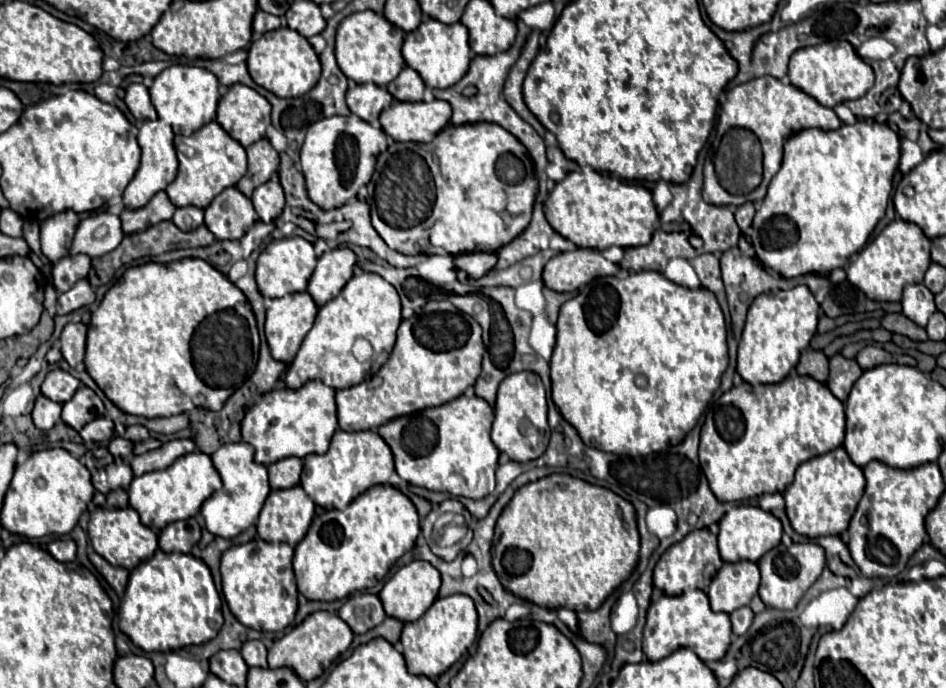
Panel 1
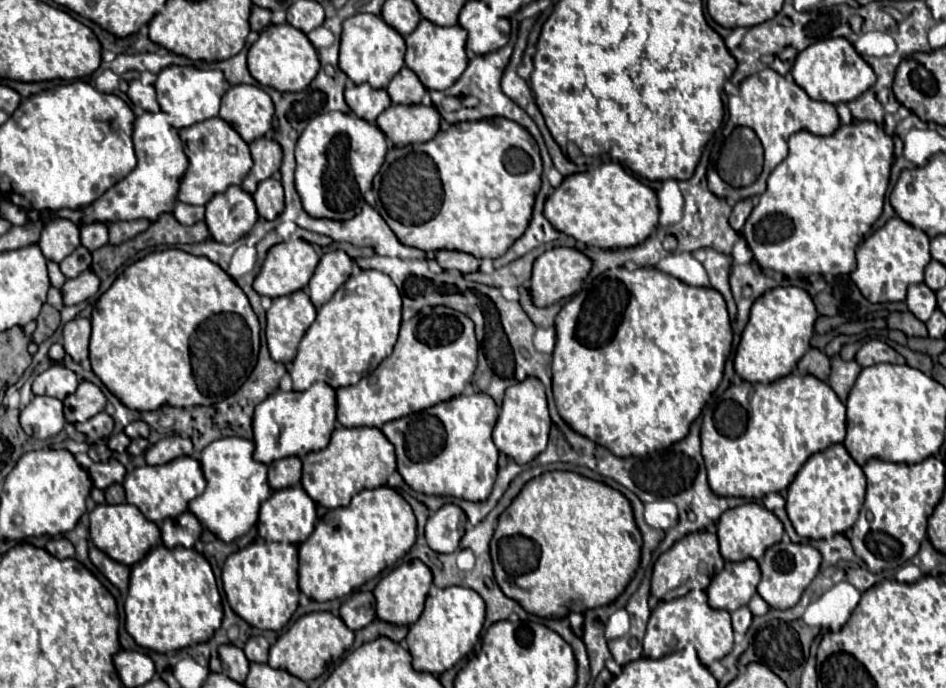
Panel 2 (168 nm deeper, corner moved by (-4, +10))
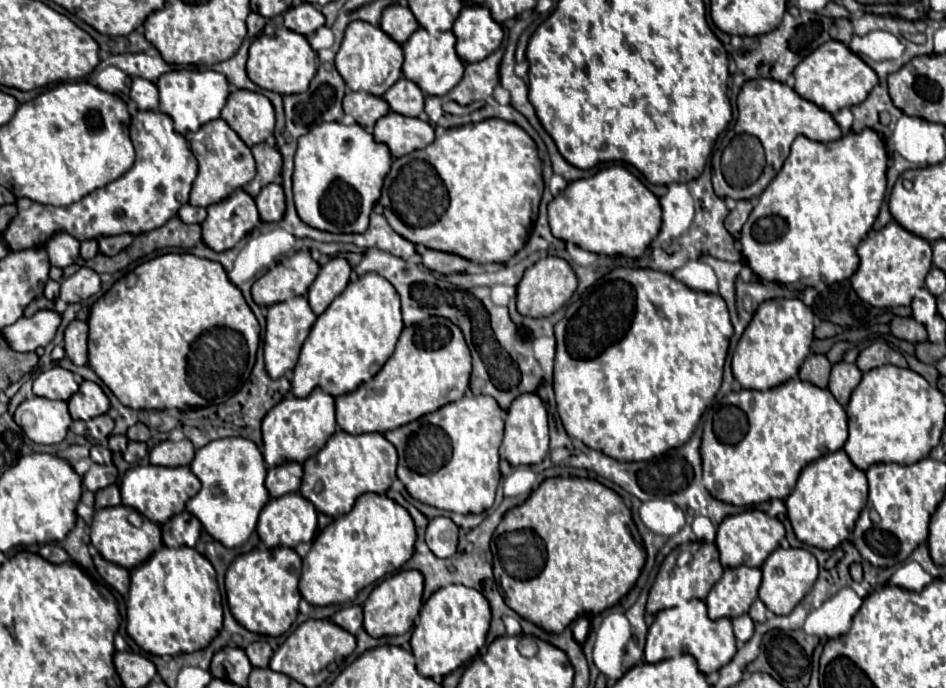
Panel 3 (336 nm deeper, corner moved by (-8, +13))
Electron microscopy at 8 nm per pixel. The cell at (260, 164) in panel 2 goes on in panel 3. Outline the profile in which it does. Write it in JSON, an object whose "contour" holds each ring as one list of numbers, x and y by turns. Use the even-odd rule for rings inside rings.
{"contour":[[267,142,255,144,251,148,251,152,253,152,255,162,257,162,257,176,245,186,245,192,255,198,265,184,279,180,283,158,281,158,281,152,275,146,269,146]]}

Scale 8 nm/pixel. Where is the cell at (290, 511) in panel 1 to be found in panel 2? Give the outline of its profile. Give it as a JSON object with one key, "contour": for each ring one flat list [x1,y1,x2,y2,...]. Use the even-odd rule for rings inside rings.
{"contour":[[301,485,287,487,273,491,267,501,263,501,261,511,259,511,259,521,257,521,257,531,263,541,281,541,281,543,291,543,291,545,301,545,315,529,317,513,315,513,315,503,309,499,305,489]]}

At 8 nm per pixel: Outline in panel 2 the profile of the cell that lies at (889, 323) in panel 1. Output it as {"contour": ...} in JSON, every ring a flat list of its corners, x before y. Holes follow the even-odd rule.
{"contour":[[909,311,905,313,891,313,887,317,887,327,889,329,899,329,907,337,927,337,927,327,923,321,919,321,915,315]]}

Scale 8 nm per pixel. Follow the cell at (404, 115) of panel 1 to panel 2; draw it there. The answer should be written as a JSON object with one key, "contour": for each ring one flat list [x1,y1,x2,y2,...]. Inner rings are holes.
{"contour":[[391,105,377,117,377,127,395,147,433,139,439,131,439,123,441,117,433,105]]}

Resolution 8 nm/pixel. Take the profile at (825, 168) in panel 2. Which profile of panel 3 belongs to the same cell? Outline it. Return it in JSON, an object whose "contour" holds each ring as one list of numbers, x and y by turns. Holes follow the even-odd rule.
{"contour":[[871,128,847,132,833,142,815,142,807,136,797,136,791,144,789,158,759,196,759,202,741,230,741,254,751,270,763,280,777,280,781,284,803,282,805,286,833,284,853,276,859,266,857,244,871,230,885,198,887,160,885,140]]}

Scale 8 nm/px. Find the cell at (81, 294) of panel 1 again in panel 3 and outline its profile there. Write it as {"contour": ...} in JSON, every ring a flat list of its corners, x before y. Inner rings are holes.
{"contour":[[83,266,73,276,65,278,61,282,61,300,65,300,67,304,69,302,83,302,89,296,97,294,99,288,101,288,99,274,87,266]]}

